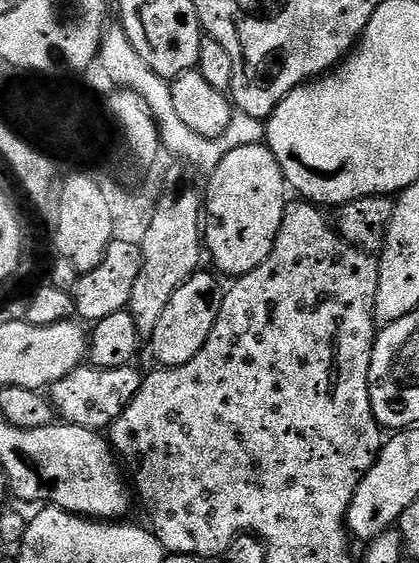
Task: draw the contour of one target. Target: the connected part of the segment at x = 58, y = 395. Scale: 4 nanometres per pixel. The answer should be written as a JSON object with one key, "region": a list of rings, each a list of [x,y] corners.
{"region":[[[78,366],[70,376],[65,376],[51,385],[47,399],[52,404],[54,413],[64,423],[94,430],[108,430],[113,427],[119,414],[123,414],[123,410],[139,390],[143,376],[135,369],[133,366],[115,370]]]}

